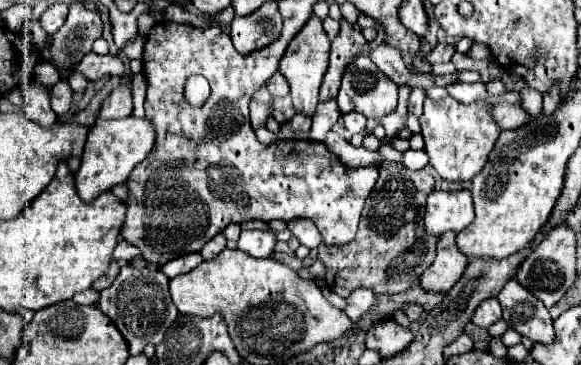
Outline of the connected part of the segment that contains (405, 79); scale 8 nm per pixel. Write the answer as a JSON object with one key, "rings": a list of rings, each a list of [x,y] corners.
{"rings":[[[377,46],[375,50],[369,52],[369,58],[373,64],[387,76],[391,78],[397,86],[407,86],[407,88],[447,88],[455,82],[459,82],[457,74],[425,74],[425,72],[411,72],[407,66],[403,66],[403,58],[399,50],[391,50],[389,46]]]}

